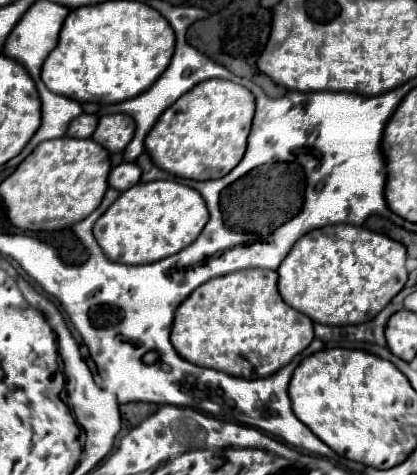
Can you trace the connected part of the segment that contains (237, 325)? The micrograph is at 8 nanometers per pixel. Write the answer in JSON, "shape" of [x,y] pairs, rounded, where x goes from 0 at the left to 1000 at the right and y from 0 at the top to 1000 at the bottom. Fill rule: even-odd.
{"shape":[[[595,566],[494,592],[417,659],[412,726],[465,768],[523,777],[580,798],[643,794],[691,768],[753,714],[748,672],[691,646],[667,617],[667,575]]]}

